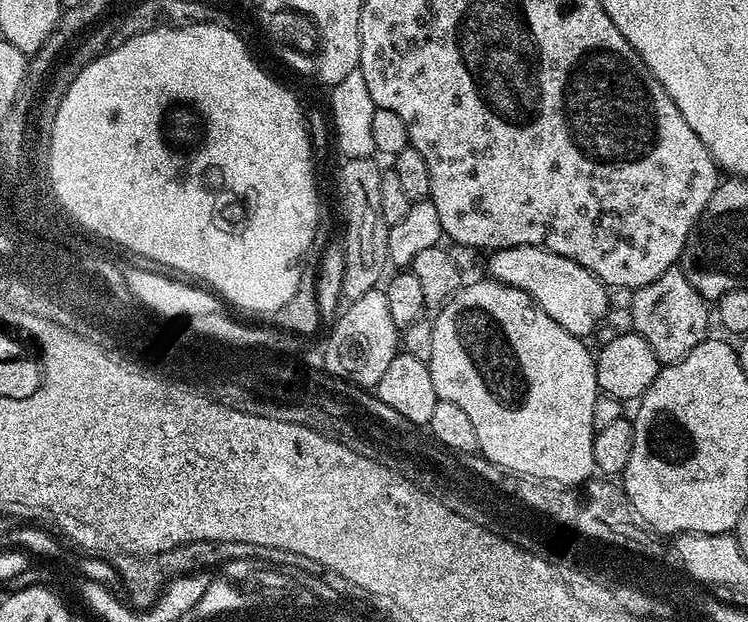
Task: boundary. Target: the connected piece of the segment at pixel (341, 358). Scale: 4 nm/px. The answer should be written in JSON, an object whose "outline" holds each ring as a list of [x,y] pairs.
{"outline":[[[383,290],[362,294],[362,298],[351,301],[347,307],[337,318],[328,336],[322,364],[329,376],[368,390],[380,381],[382,374],[386,374],[390,362],[394,362],[402,336],[390,319],[390,309]]]}

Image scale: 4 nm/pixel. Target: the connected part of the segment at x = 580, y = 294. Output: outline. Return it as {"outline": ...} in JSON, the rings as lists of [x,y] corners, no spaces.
{"outline":[[[518,246],[517,248],[498,248],[488,260],[487,275],[494,280],[501,280],[515,288],[521,288],[539,308],[546,310],[562,330],[581,338],[588,335],[604,320],[610,309],[609,289],[590,270],[578,266],[562,254],[554,254],[545,248]]]}

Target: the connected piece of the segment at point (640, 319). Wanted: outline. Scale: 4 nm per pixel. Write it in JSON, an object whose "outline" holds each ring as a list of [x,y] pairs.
{"outline":[[[674,267],[666,270],[662,278],[633,291],[630,328],[646,338],[646,342],[650,342],[650,350],[654,350],[661,365],[673,364],[686,358],[686,354],[690,354],[690,350],[694,350],[694,346],[701,344],[709,335],[708,308],[709,301],[702,294],[698,294],[694,286],[690,286],[679,267]]]}

